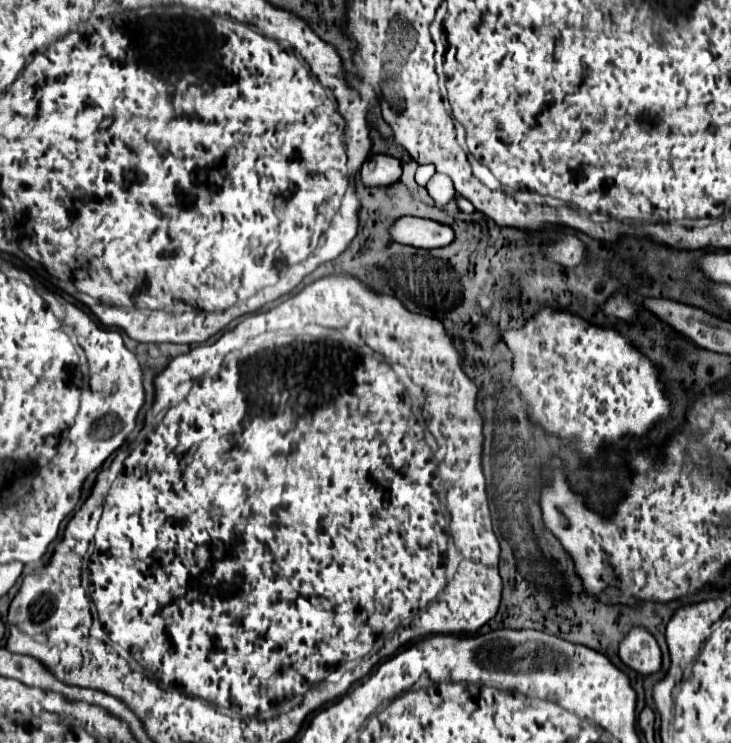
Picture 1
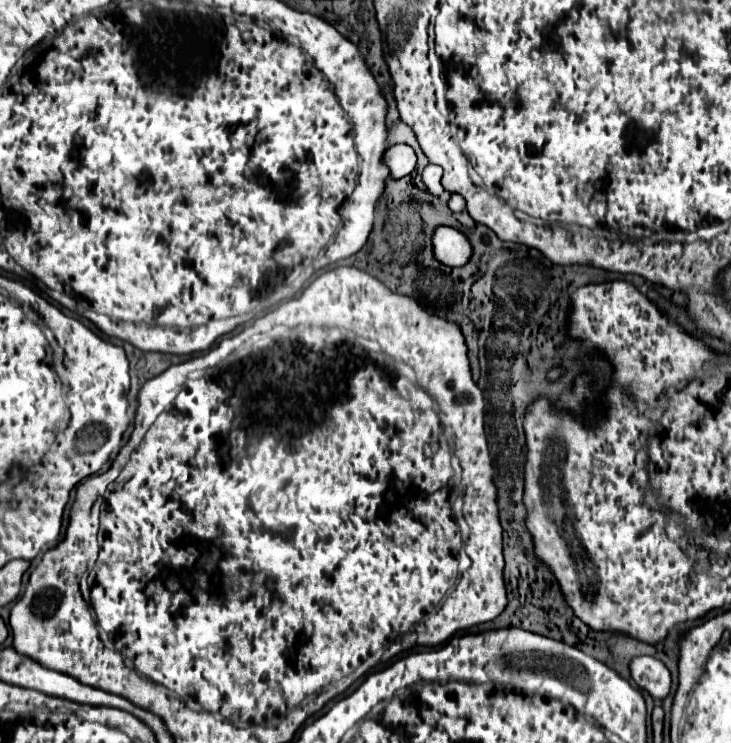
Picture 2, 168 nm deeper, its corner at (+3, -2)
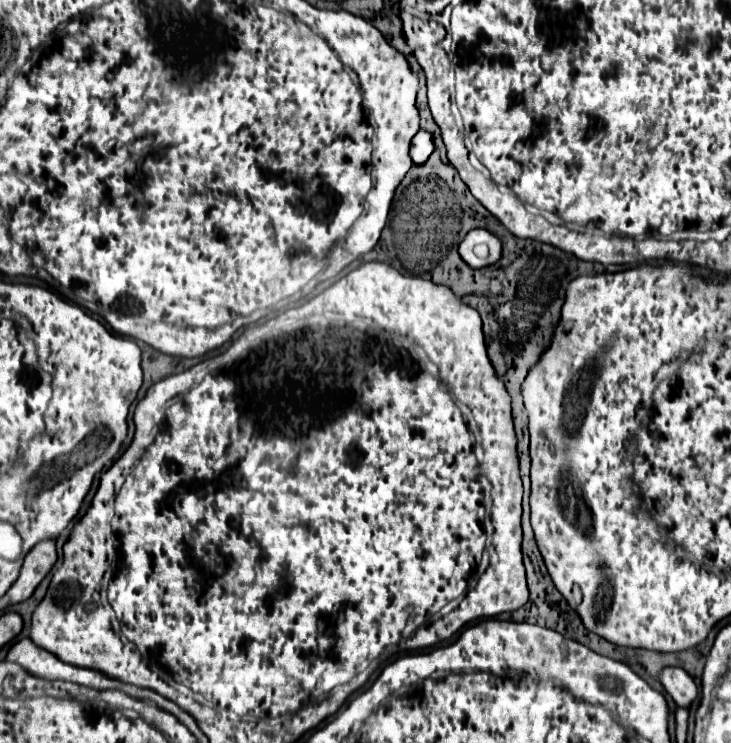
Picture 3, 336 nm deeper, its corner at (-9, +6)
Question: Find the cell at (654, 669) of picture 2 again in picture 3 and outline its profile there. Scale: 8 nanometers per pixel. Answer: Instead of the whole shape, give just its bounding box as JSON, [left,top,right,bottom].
[660,668,698,708]

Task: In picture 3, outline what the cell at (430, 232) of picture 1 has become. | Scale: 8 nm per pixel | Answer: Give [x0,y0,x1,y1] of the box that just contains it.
[458,228,502,268]

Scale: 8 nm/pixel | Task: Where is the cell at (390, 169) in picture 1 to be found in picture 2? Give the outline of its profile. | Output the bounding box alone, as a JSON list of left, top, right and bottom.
[382,144,416,178]

